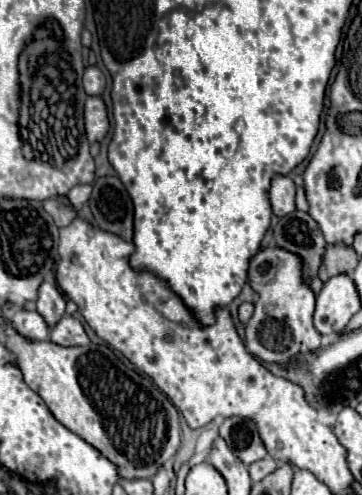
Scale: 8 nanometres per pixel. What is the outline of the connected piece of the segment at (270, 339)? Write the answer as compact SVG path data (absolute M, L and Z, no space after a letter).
M266 248L258 252L250 260L248 280L258 292L254 316L246 324L246 348L252 356L268 364L288 368L294 356L320 348L322 336L312 324L316 298L302 280L302 260L296 254L280 248Z

